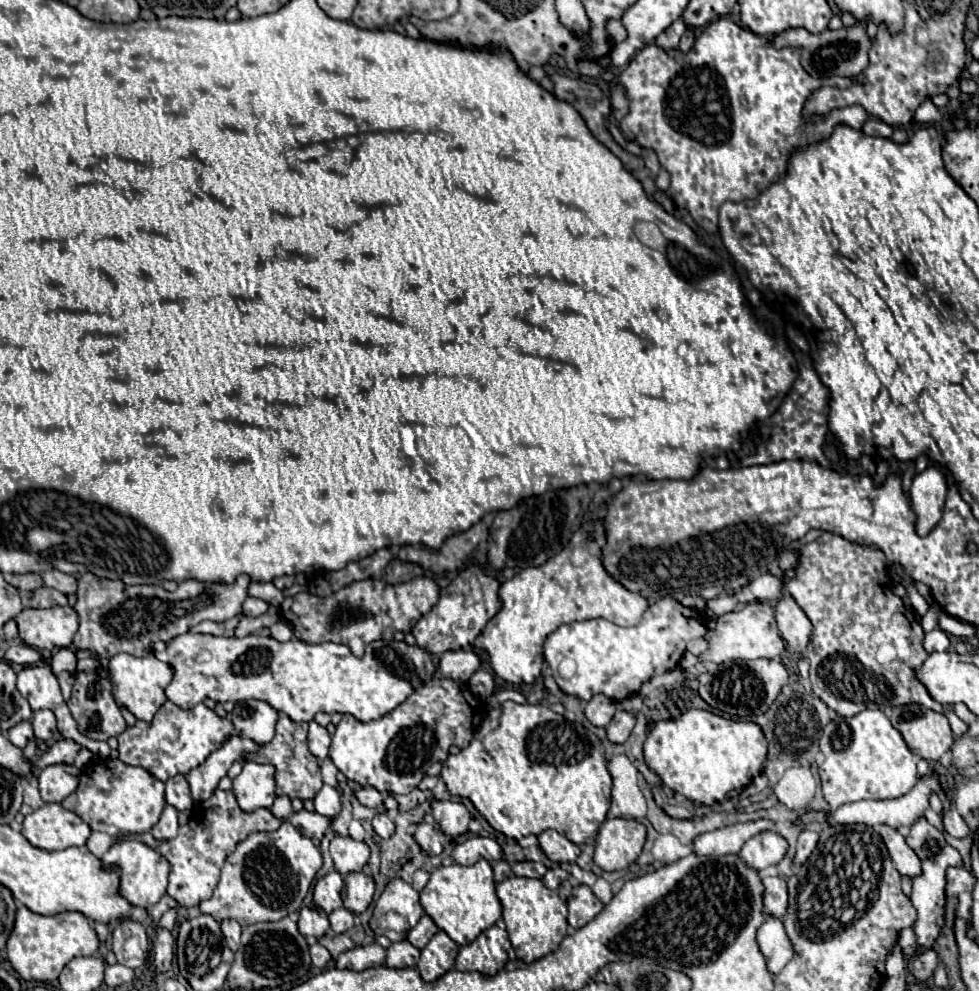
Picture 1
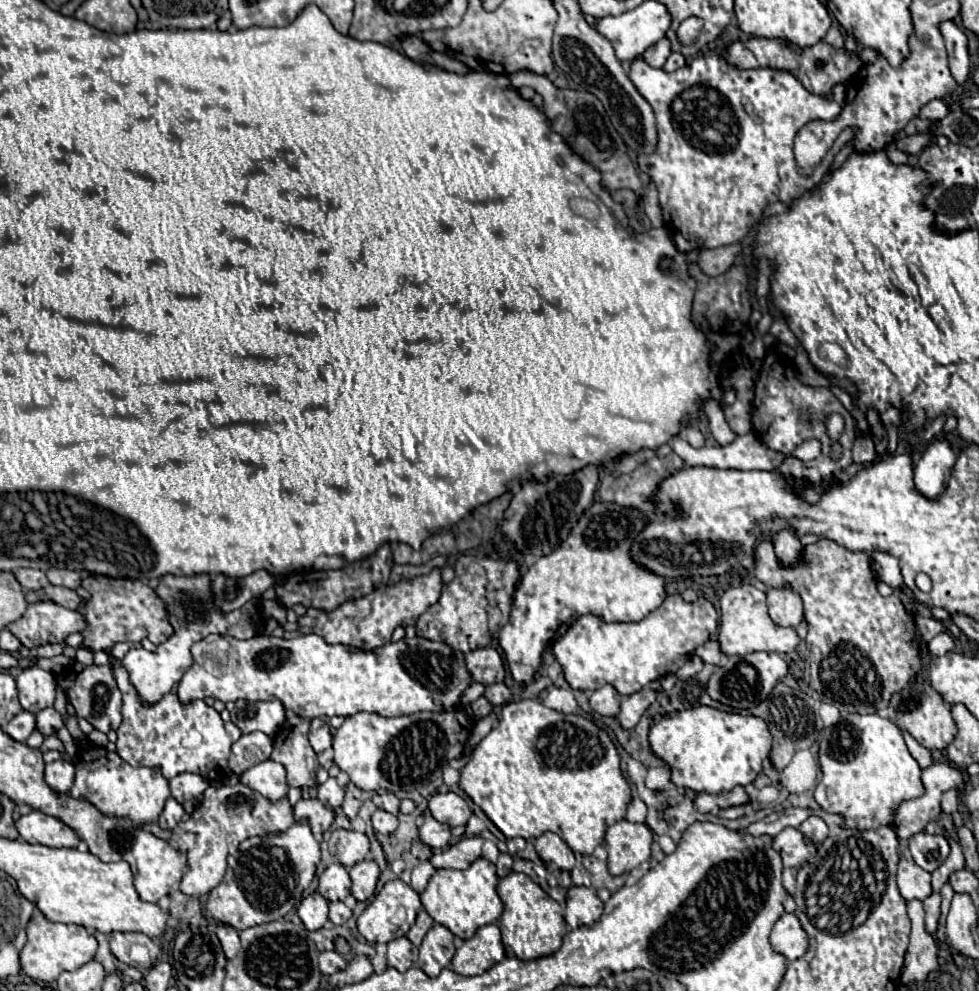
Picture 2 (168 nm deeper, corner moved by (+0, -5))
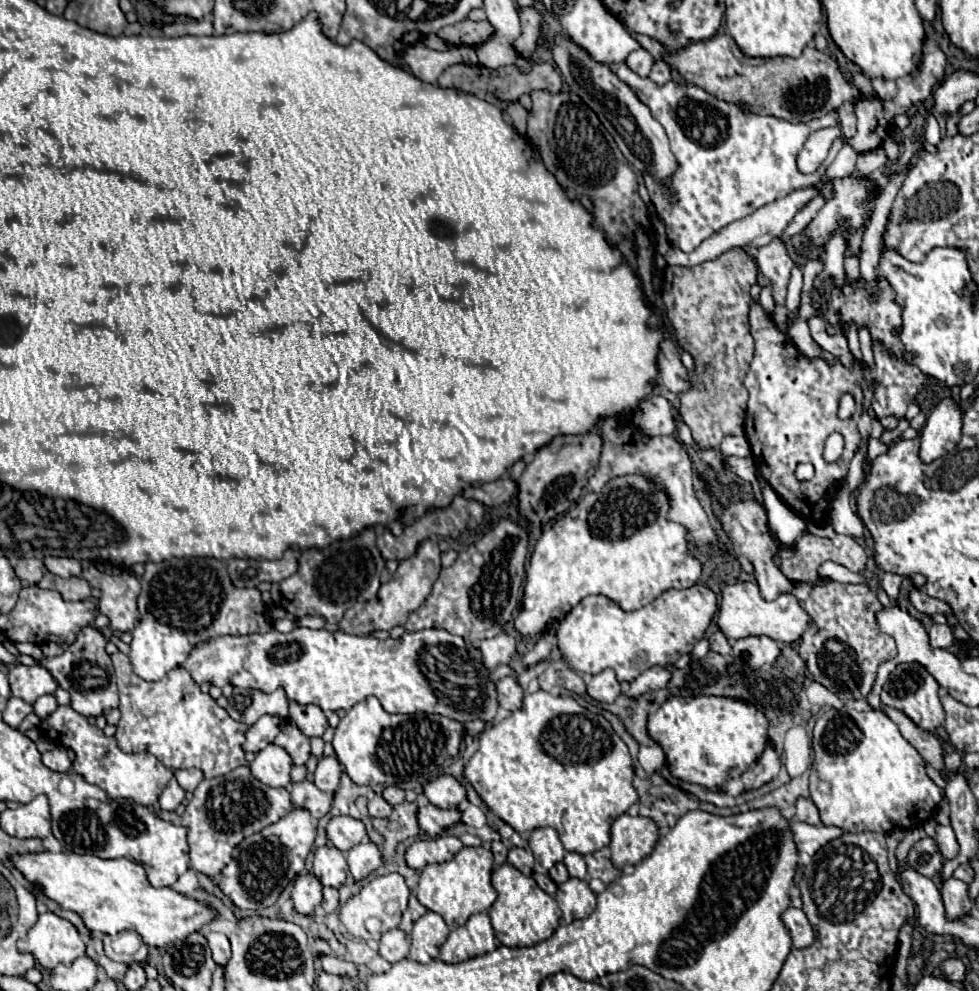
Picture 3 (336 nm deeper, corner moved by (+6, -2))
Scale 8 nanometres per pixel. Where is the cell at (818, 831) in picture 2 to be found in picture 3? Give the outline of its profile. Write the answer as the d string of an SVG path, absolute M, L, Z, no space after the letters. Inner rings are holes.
M799 798L797 800L797 814L795 818L799 822L807 822L807 824L821 824L819 820L819 810L815 806L815 802L811 798Z

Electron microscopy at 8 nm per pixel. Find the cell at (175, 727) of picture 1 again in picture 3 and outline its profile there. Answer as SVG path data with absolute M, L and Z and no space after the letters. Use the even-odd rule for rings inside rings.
M117 652L111 658L121 700L121 720L115 738L123 752L151 752L171 770L201 768L205 778L223 776L247 764L243 742L249 726L233 720L209 694L203 694L183 666L169 670L169 676L159 682L147 682L133 672L127 654Z

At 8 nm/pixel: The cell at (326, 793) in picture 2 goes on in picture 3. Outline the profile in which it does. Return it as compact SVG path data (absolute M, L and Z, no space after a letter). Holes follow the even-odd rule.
M323 756L313 774L313 782L317 784L317 788L325 792L335 792L339 786L339 776L341 776L341 764L337 756Z

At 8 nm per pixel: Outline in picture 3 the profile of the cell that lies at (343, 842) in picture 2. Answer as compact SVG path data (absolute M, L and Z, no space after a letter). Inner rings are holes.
M335 816L327 826L327 838L331 840L331 844L347 852L349 848L357 846L367 838L365 824L351 816Z

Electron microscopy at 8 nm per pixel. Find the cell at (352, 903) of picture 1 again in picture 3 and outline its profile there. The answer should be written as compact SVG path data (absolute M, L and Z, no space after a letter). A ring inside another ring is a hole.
M365 840L347 852L347 864L355 880L365 880L375 868L383 864L383 856L377 844L373 844L371 840Z

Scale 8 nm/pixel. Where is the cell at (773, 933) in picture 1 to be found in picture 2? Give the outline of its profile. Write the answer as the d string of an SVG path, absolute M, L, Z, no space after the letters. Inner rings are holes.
M781 915L769 941L773 951L781 953L787 961L795 961L807 951L807 935L799 927L799 919L795 919L795 915Z

